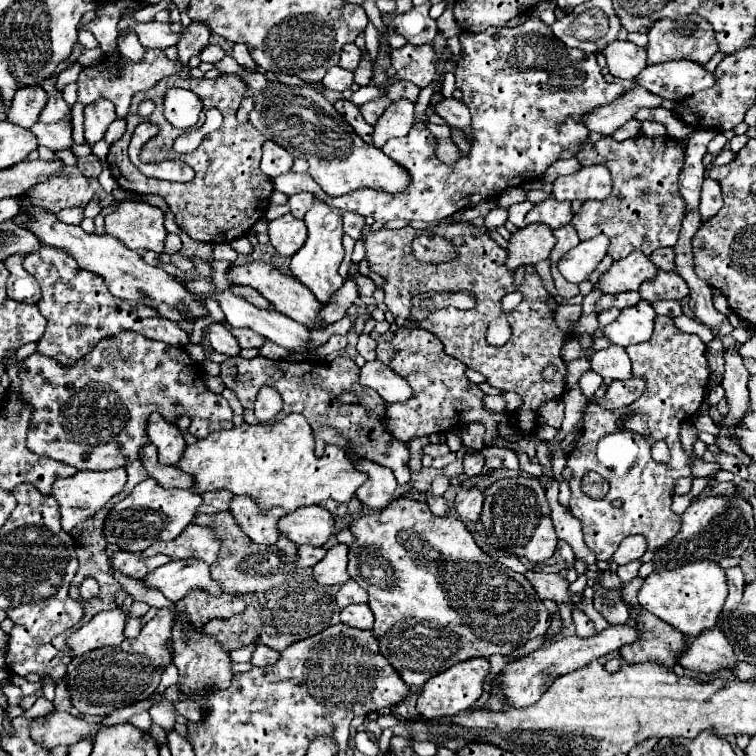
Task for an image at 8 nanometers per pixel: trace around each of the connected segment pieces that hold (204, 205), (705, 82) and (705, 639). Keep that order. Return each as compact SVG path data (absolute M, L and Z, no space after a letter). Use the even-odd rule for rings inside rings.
M174 75L174 77L164 77L146 93L136 93L132 97L130 111L126 117L128 129L122 135L122 139L110 147L110 153L106 157L112 177L126 191L162 195L166 199L166 203L170 205L170 211L174 213L174 219L176 219L176 225L180 227L180 231L184 231L188 237L192 237L196 241L230 243L232 239L238 239L240 235L248 233L248 229L252 229L252 225L264 217L264 213L270 205L268 199L270 199L274 185L272 185L272 179L268 179L268 175L264 175L258 167L260 157L262 157L262 145L266 141L264 135L260 135L260 131L256 131L256 127L252 127L252 123L240 123L236 119L238 105L242 103L244 97L246 97L246 83L238 75L220 75L216 79L196 79L196 77L184 79L180 75ZM172 87L182 87L182 89L194 91L204 103L204 113L208 109L216 107L224 115L222 127L216 129L214 133L208 133L196 151L186 153L186 163L196 171L196 177L190 183L172 183L172 181L162 181L162 179L150 179L150 177L142 175L128 159L130 137L136 129L136 121L142 121L142 117L138 115L138 103L142 99L152 99L156 103L156 111L146 119L154 121L160 127L160 137L168 139L168 145L174 143L174 139L178 135L200 129L202 119L198 125L194 125L190 129L178 129L166 121L162 99L164 99L166 91Z
M668 61L660 65L648 65L636 77L636 83L664 99L682 99L696 91L710 89L716 79L718 77L700 63Z
M718 627L702 631L692 639L692 643L686 643L686 647L678 653L678 661L686 669L698 669L706 673L718 671L722 667L732 669L738 663L728 639Z

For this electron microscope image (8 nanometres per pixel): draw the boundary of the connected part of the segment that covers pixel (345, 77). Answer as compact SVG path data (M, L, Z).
M330 67L326 77L322 79L322 85L334 91L346 91L352 87L352 83L354 83L354 73L344 71L342 67Z

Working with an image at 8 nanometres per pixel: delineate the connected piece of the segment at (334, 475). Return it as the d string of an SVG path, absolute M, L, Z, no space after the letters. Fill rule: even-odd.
M290 413L286 419L274 421L274 423L264 423L264 425L244 423L228 431L214 431L206 439L198 439L194 445L188 445L178 467L196 477L196 487L194 487L196 493L228 489L234 495L250 495L252 499L258 501L262 511L268 511L270 507L280 505L284 507L286 513L292 513L302 505L316 505L316 503L320 505L320 503L326 503L328 499L334 499L338 503L348 503L368 475L358 471L354 463L348 459L346 451L340 447L326 445L322 457L318 457L314 449L316 449L314 433L308 421L300 413Z

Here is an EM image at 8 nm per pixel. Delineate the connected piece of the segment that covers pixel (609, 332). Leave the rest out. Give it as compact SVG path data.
M640 301L636 307L620 311L620 317L602 329L602 335L614 345L628 347L634 343L648 341L654 331L656 311L648 301Z

